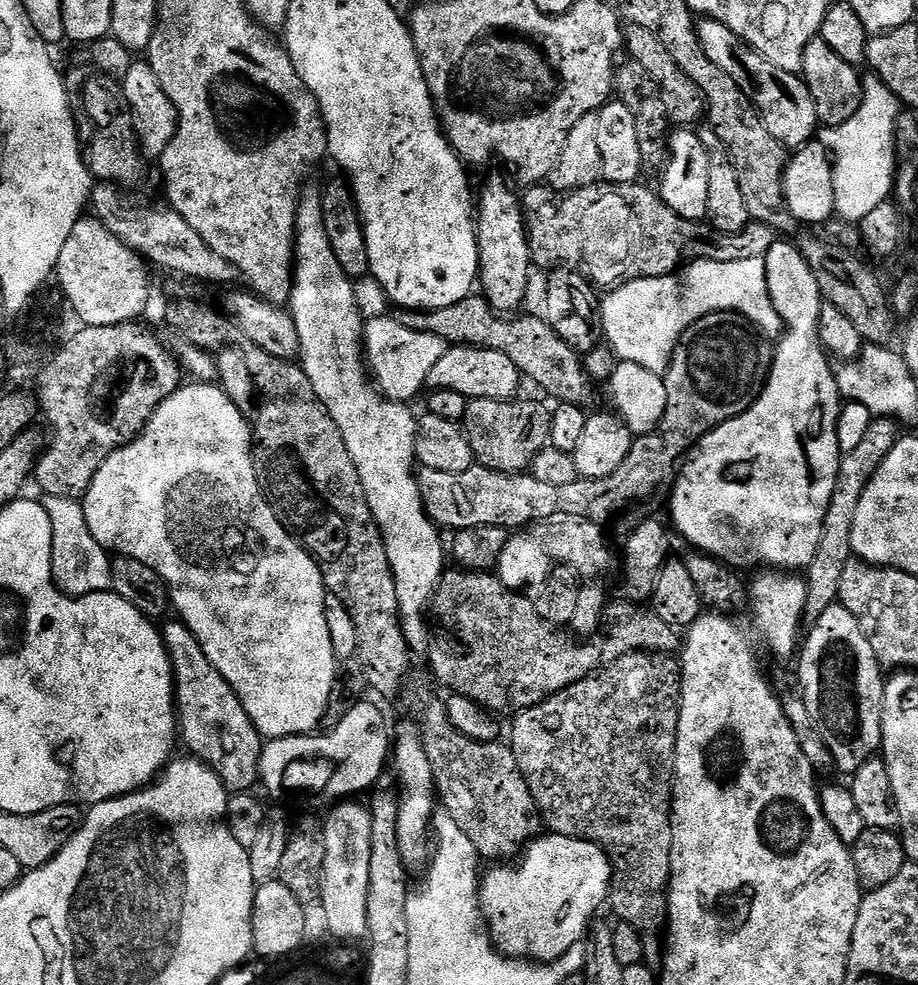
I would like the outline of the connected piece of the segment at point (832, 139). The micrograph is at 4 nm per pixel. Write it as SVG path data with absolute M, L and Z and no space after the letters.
M865 73L859 108L853 118L819 131L819 143L827 148L834 161L835 213L845 223L858 224L893 195L898 172L896 127L902 115L898 99L899 95L877 73Z

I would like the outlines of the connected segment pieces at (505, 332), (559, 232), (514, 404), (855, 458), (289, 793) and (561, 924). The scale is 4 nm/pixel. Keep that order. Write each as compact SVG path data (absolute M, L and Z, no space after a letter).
M473 294L462 298L462 302L454 302L454 306L431 310L400 310L395 313L394 318L399 324L406 326L406 330L441 336L449 346L498 350L498 354L506 354L506 358L514 362L521 377L528 379L529 376L538 387L545 388L553 396L553 401L588 406L592 400L594 381L586 371L585 361L571 346L562 342L562 338L558 338L547 319L539 315L520 315L501 314L483 295Z
M601 182L598 184L591 184L585 188L579 188L576 192L561 192L559 194L551 194L543 200L542 197L536 193L536 190L526 196L526 208L530 215L526 220L526 231L528 234L528 245L532 251L532 263L537 269L543 270L551 269L553 266L561 268L569 268L578 274L582 274L594 286L599 286L604 290L611 290L621 284L628 284L632 280L645 280L646 278L658 278L659 276L673 275L681 266L687 265L693 260L713 260L714 262L742 262L749 258L764 258L772 248L774 243L774 233L770 226L765 224L758 224L750 222L742 230L737 232L718 232L712 227L711 223L701 222L699 220L687 220L678 214L674 214L674 210L670 210L670 206L666 206L666 202L661 200L655 191L652 192L648 188L643 188L643 183L637 182L634 184L609 184Z
M469 400L462 427L475 463L499 472L528 472L534 458L549 447L552 412L532 400Z
M892 418L873 419L872 425L863 441L850 453L841 455L838 466L838 478L834 482L834 494L830 494L830 506L826 506L826 522L822 522L822 538L818 538L818 551L814 554L814 562L806 569L808 589L806 590L806 606L804 619L809 625L818 622L825 610L840 599L840 583L842 573L846 571L846 562L854 558L850 534L854 530L854 510L858 510L858 502L866 490L866 486L874 478L878 466L894 450L896 441L901 439L902 432L896 429L897 421Z
M361 702L356 704L353 709L349 710L342 722L339 722L332 729L325 731L323 734L305 734L303 736L277 736L269 739L267 743L263 745L260 753L260 778L259 783L264 784L264 788L269 792L270 795L276 799L275 803L280 806L289 806L293 804L296 808L304 808L300 810L321 810L327 809L329 806L343 801L345 798L352 798L355 792L367 793L369 789L375 785L376 781L385 773L386 763L390 756L390 728L384 725L384 716L375 708L374 705L368 704L368 702Z
M544 834L531 841L531 843L523 849L519 860L520 865L518 865L517 868L511 868L511 863L504 862L499 866L489 867L492 869L490 869L489 872L485 871L483 873L480 882L480 911L484 914L487 931L492 937L492 943L495 944L497 952L509 958L527 958L533 962L551 962L557 960L562 954L566 954L566 950L570 950L570 946L579 944L585 939L583 937L584 931L587 930L588 923L592 920L592 915L594 915L603 904L605 907L612 887L612 861L609 860L607 852L592 840L579 840L573 836L558 836L555 834Z

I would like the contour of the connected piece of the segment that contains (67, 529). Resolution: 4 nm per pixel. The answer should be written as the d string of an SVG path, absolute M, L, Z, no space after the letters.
M44 496L42 500L46 514L50 514L50 526L54 529L52 539L52 579L65 596L89 596L95 592L106 592L112 586L112 560L109 553L90 534L86 526L84 505L80 500Z

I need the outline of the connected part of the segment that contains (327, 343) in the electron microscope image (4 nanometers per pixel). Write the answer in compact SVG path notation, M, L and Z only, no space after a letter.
M311 186L305 187L296 206L296 247L290 311L300 339L298 360L306 378L310 378L310 386L314 386L314 394L318 394L320 404L326 406L338 430L342 430L346 450L350 450L350 458L354 458L354 466L358 470L362 490L366 490L366 502L380 528L390 562L390 570L394 574L404 638L409 649L416 650L423 644L425 647L430 636L426 613L432 603L432 595L435 594L436 587L440 585L440 578L446 571L446 565L444 565L446 544L445 541L444 544L440 541L441 529L428 517L428 512L424 509L422 502L416 469L418 464L416 458L417 417L415 415L412 417L407 403L387 400L374 387L365 361L362 359L362 333L366 320L365 317L360 317L360 304L356 301L357 285L342 270L342 266L338 266L338 258L334 258L330 238L326 238L321 195L319 187L317 189Z

